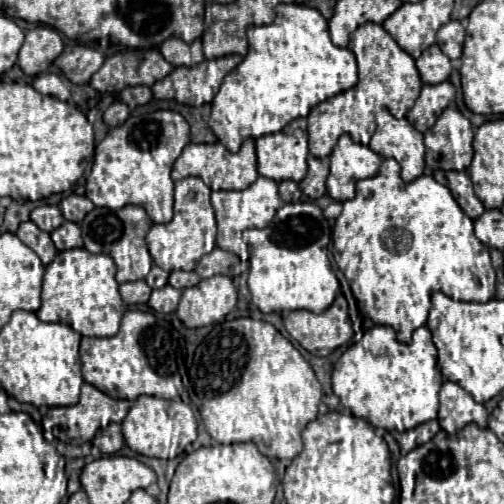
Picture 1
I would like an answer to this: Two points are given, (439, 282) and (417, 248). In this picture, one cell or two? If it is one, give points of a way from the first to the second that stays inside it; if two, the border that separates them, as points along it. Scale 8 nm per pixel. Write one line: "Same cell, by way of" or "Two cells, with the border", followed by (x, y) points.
Same cell, by way of (447, 269)

